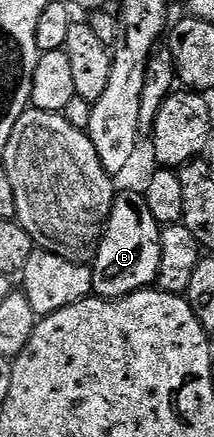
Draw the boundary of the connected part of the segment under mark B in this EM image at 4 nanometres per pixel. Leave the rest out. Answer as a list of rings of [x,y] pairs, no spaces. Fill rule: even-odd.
[[[120,191],[115,197],[99,247],[95,250],[93,292],[104,300],[121,300],[124,296],[150,289],[158,281],[161,266],[161,225],[153,218],[149,202],[142,191]]]

